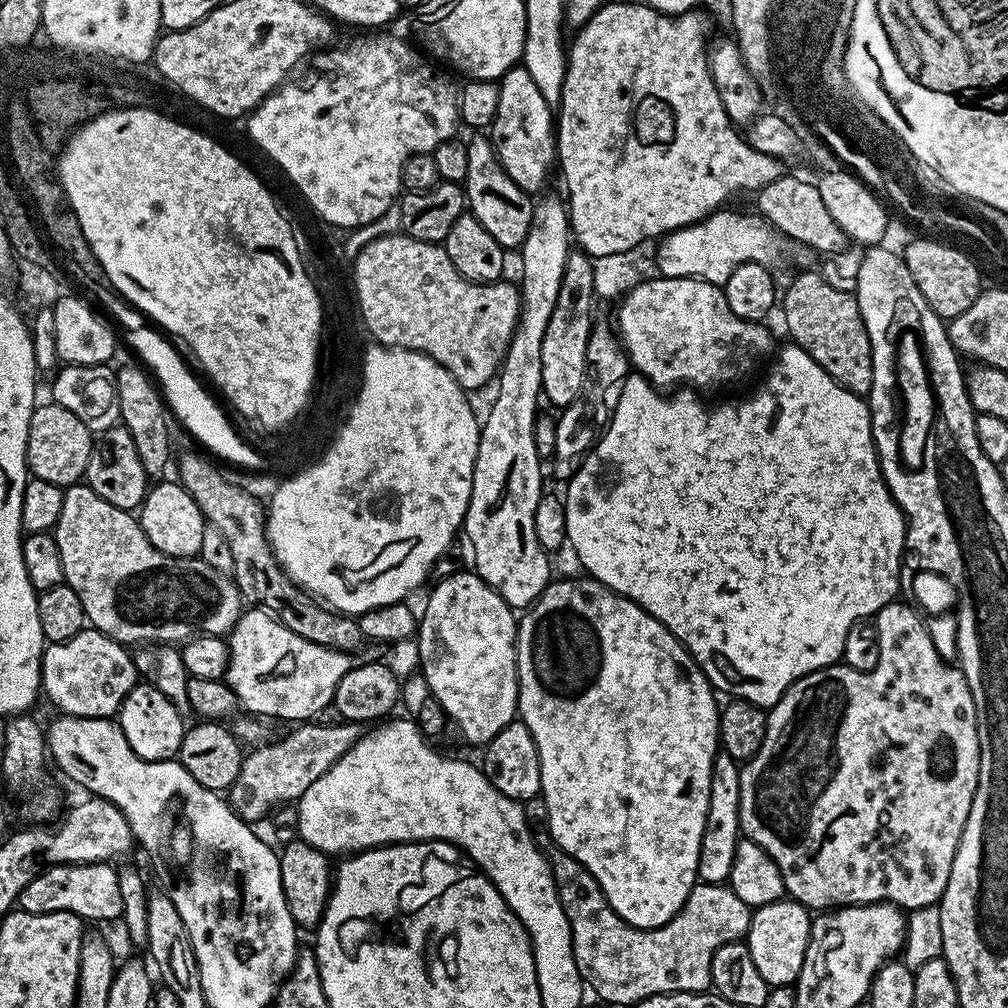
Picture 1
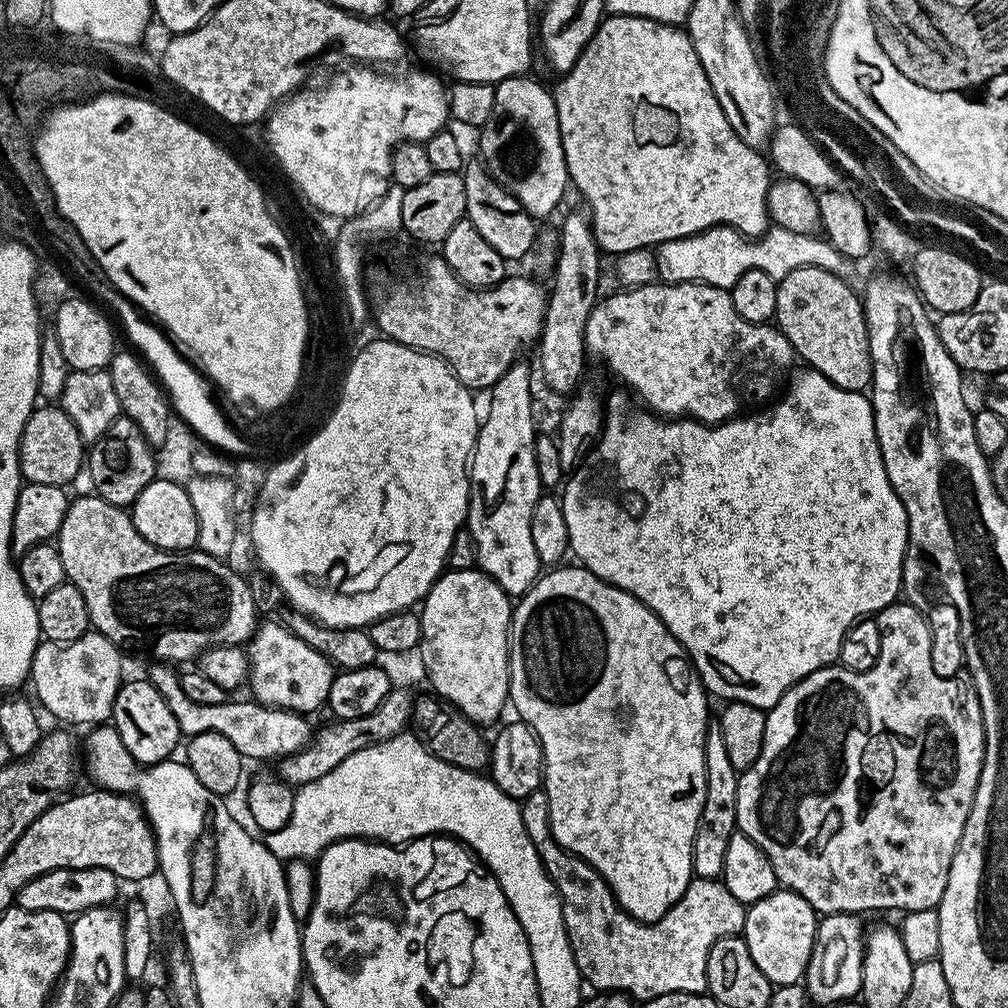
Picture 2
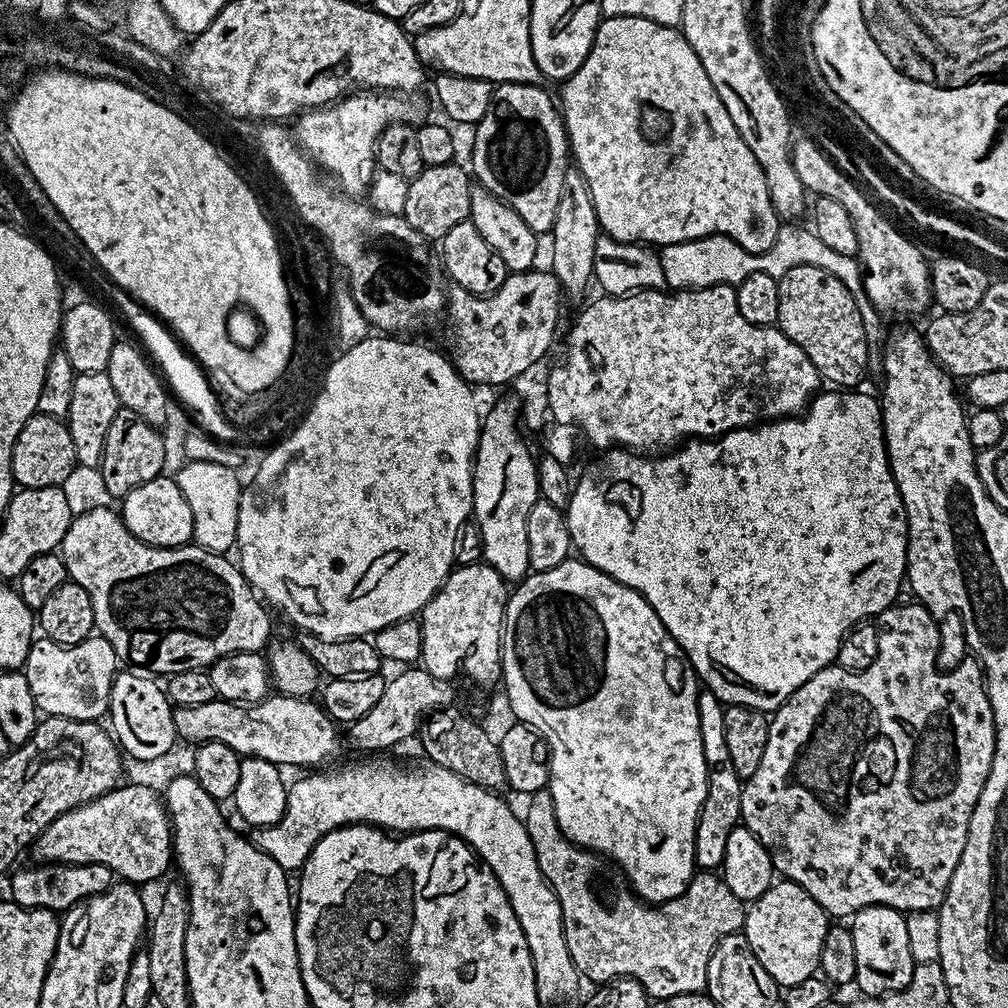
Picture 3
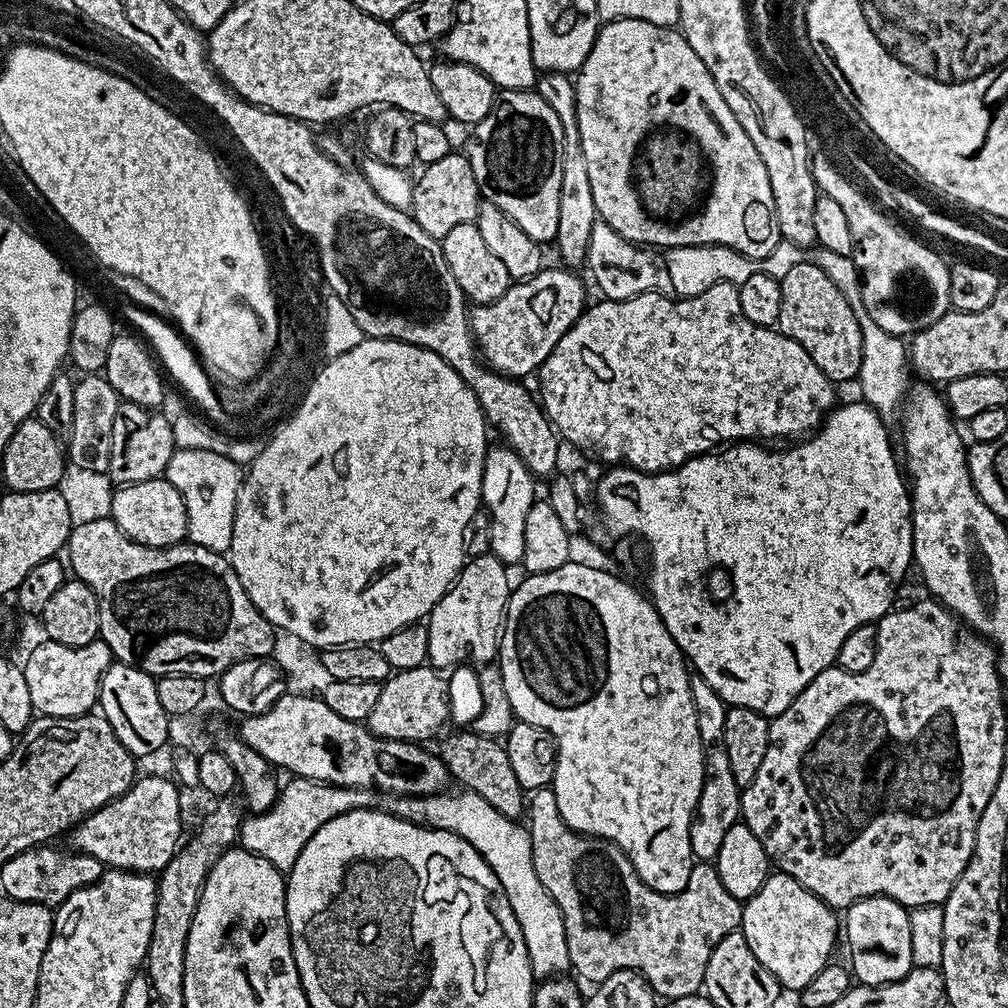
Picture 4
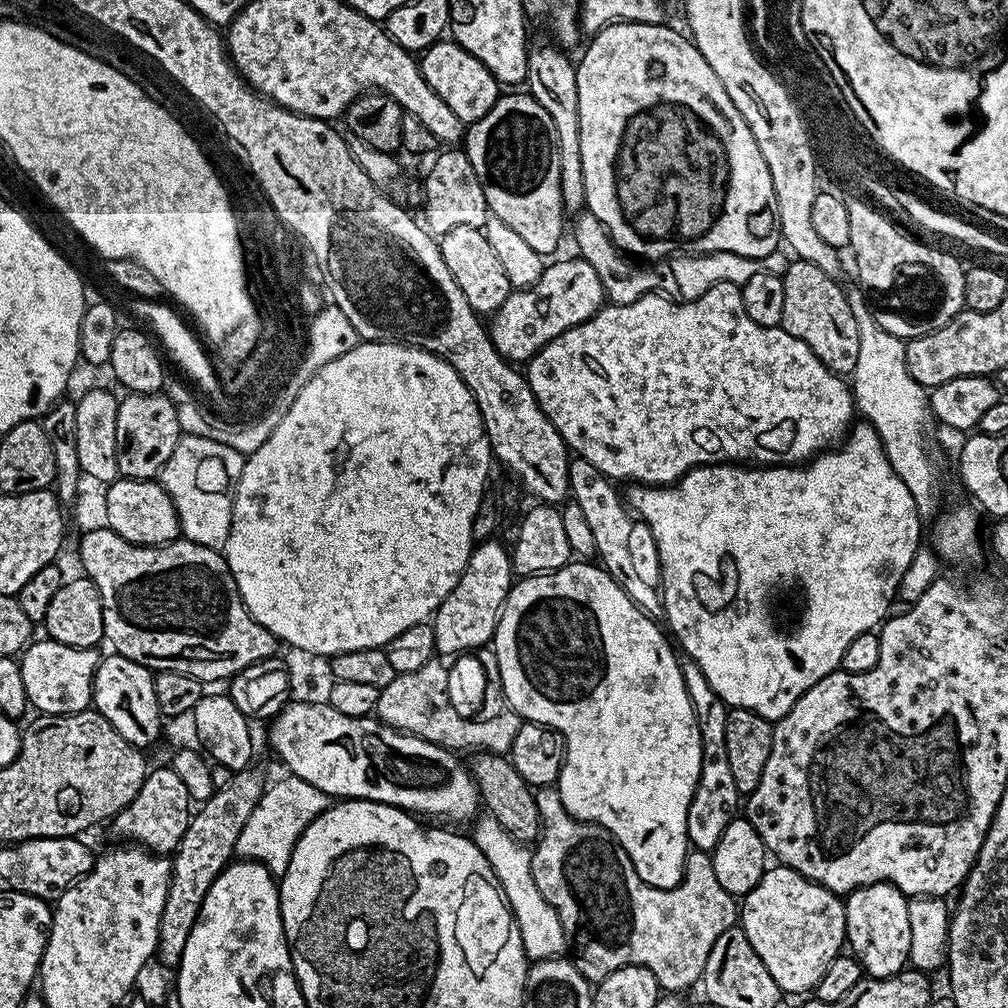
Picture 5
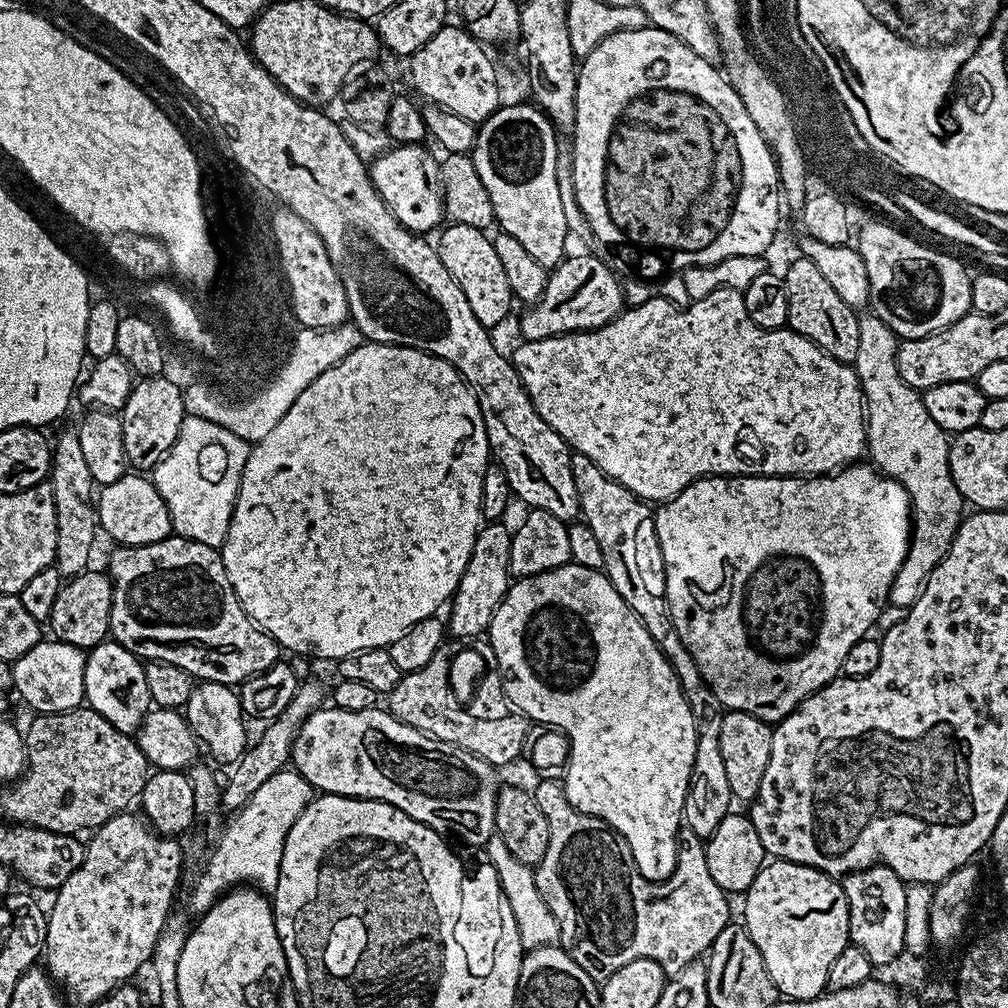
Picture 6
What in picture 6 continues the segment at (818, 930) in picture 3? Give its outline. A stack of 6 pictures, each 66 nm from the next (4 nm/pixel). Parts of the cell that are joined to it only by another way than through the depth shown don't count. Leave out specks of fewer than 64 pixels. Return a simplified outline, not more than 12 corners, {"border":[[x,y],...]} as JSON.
{"border":[[773,859],[742,923],[779,995],[825,991],[850,944],[843,883]]}

